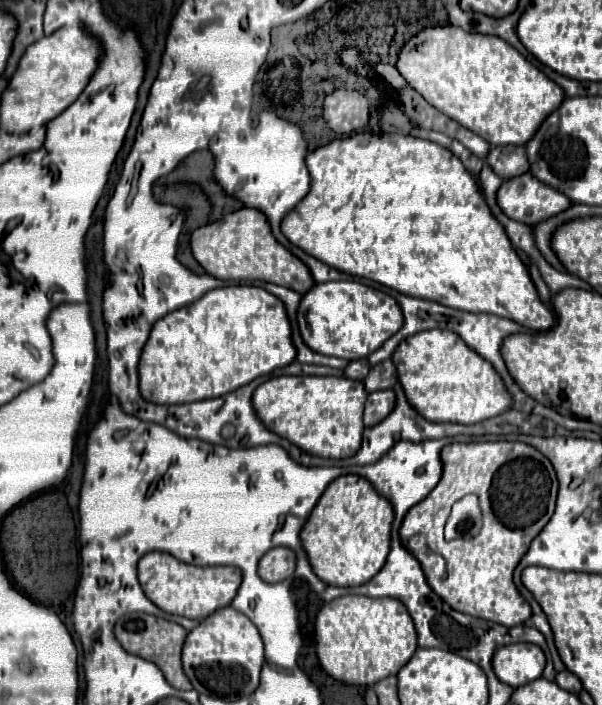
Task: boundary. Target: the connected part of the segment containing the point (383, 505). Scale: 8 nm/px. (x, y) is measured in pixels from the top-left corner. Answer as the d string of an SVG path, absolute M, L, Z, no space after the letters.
M346 474L326 488L318 506L306 520L300 538L312 570L322 582L332 586L360 586L374 578L384 566L390 552L392 522L394 506L390 506L390 502L382 498L366 478Z

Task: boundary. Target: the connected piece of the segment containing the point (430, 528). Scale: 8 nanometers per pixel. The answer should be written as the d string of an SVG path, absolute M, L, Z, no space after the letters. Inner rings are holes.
M504 440L478 442L478 444L458 444L458 442L448 444L442 450L442 464L444 472L438 486L418 506L410 508L402 522L400 528L402 546L408 548L408 552L422 564L430 588L454 610L508 628L524 624L532 616L532 608L522 598L522 594L514 584L514 570L520 564L522 556L528 552L530 542L544 530L544 526L554 516L558 498L558 478L554 466L534 446ZM466 494L476 494L480 498L480 508L484 512L484 528L480 530L478 536L474 536L468 542L444 542L444 524L446 524L444 520L448 520L452 506Z

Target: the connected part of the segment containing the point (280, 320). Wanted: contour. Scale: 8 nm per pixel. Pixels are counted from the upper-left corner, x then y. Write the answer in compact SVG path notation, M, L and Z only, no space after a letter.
M222 286L204 294L198 302L184 306L160 318L150 332L138 364L142 396L156 404L176 404L174 400L206 400L218 398L238 390L258 376L270 374L276 368L288 366L296 360L292 342L292 328L286 306L280 298L258 286Z

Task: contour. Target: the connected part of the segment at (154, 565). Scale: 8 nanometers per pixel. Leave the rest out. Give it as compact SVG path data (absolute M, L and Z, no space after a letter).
M150 552L138 562L138 580L144 594L164 612L186 616L192 620L202 620L212 612L226 608L232 604L240 584L242 570L234 566L206 566L198 568L192 564L184 564L166 552Z

